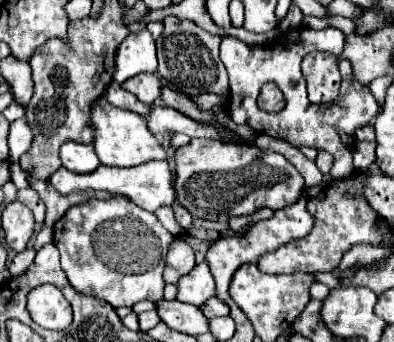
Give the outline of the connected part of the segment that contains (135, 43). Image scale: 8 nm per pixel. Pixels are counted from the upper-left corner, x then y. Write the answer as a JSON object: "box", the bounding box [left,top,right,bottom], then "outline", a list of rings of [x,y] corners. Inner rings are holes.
{"box":[113,30,157,84],"outline":[[[139,30],[135,34],[129,34],[117,48],[113,78],[119,84],[123,84],[127,78],[133,78],[135,74],[155,70],[157,70],[157,56],[151,32]]]}

